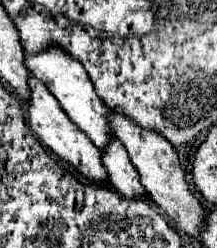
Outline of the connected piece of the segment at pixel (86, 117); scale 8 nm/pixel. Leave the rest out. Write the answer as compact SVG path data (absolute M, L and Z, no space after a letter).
M50 45L50 49L42 49L42 53L26 53L24 49L24 61L30 73L38 77L48 87L48 91L60 101L66 115L92 139L98 149L102 149L112 133L112 129L108 127L108 107L94 93L92 81L82 69L82 63L74 61L74 57L70 57L68 53L62 53L62 49L54 49L54 45Z

